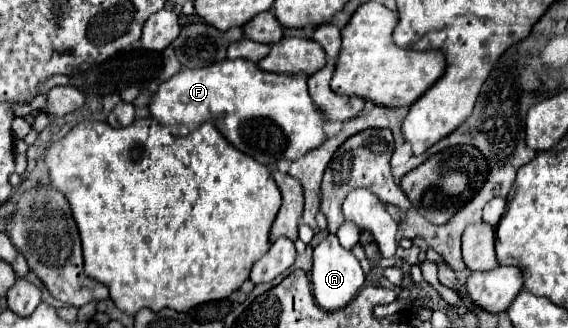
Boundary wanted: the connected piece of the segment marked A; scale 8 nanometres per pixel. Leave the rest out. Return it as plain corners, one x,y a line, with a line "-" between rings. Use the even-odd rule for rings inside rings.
328,235
318,247
314,247
314,267
312,267
312,291
322,309
336,311
348,305
354,295
364,285
364,271
354,253
340,245
336,235

